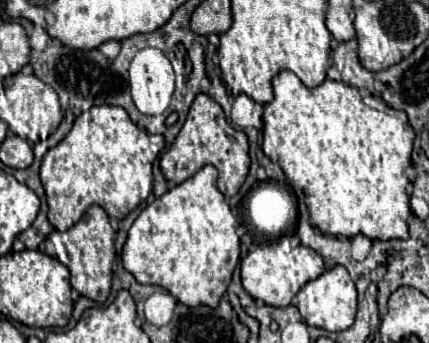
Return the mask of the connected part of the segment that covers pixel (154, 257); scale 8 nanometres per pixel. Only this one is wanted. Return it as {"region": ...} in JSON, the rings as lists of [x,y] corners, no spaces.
{"region":[[[204,166],[204,168],[198,170],[192,178],[188,178],[186,182],[182,182],[182,184],[170,188],[166,194],[162,194],[162,196],[156,198],[152,204],[148,204],[148,206],[140,212],[140,216],[134,220],[134,224],[130,226],[130,230],[128,230],[128,240],[126,240],[124,250],[122,250],[122,264],[124,264],[124,268],[126,268],[130,274],[134,274],[134,278],[136,278],[140,284],[156,284],[156,286],[162,286],[162,288],[166,288],[178,302],[182,302],[182,304],[186,304],[186,306],[200,306],[200,304],[206,304],[206,306],[216,308],[216,306],[218,306],[218,300],[222,298],[222,294],[226,292],[226,288],[228,288],[228,284],[230,284],[230,280],[232,280],[234,268],[236,268],[238,262],[240,262],[240,238],[238,238],[238,232],[236,232],[238,220],[236,220],[236,216],[232,214],[232,210],[230,210],[226,198],[222,196],[222,192],[216,188],[216,178],[218,178],[216,168],[214,168],[214,166]]]}

